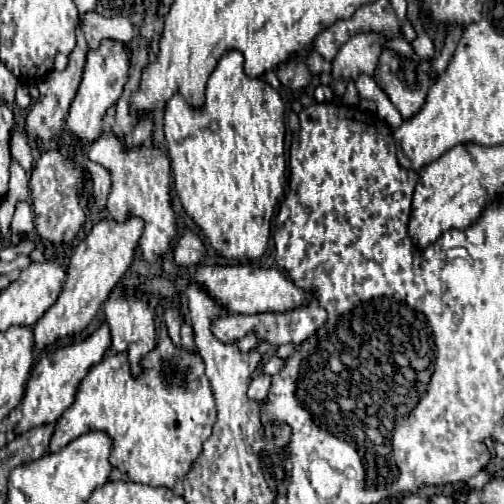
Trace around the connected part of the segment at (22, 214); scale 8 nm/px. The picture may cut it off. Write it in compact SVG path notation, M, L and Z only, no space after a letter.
M20 200L16 202L16 212L12 218L12 226L14 232L32 232L34 224L32 224L32 210L30 210L30 202L28 200Z

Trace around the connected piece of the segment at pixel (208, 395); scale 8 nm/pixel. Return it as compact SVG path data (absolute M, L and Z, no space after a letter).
M164 324L160 328L156 348L142 358L140 366L142 374L132 376L126 352L106 354L102 362L92 366L86 378L80 382L74 404L56 422L56 430L52 434L48 452L58 452L68 442L90 430L102 430L114 440L110 456L112 466L116 466L122 474L128 474L132 482L172 488L190 472L192 464L202 452L204 440L208 440L212 434L212 426L216 422L214 396L210 390L210 382L204 374L206 366L202 356L198 352L188 352L184 346L174 346Z

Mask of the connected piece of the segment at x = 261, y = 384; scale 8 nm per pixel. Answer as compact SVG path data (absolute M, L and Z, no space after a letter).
M256 372L254 378L252 378L252 382L250 382L248 396L250 396L250 398L256 398L256 400L264 400L264 398L268 396L270 384L272 384L272 376L270 376L270 374Z

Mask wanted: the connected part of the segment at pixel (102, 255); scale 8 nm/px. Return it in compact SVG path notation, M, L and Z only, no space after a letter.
M132 216L124 222L102 218L100 222L96 222L92 226L92 230L80 240L76 252L70 258L62 294L46 310L46 314L38 320L38 324L34 328L38 350L46 348L48 344L52 344L60 338L72 336L90 324L90 320L96 316L98 308L108 300L110 290L128 272L142 232L144 232L144 222L142 222L142 218L136 218L136 216Z

